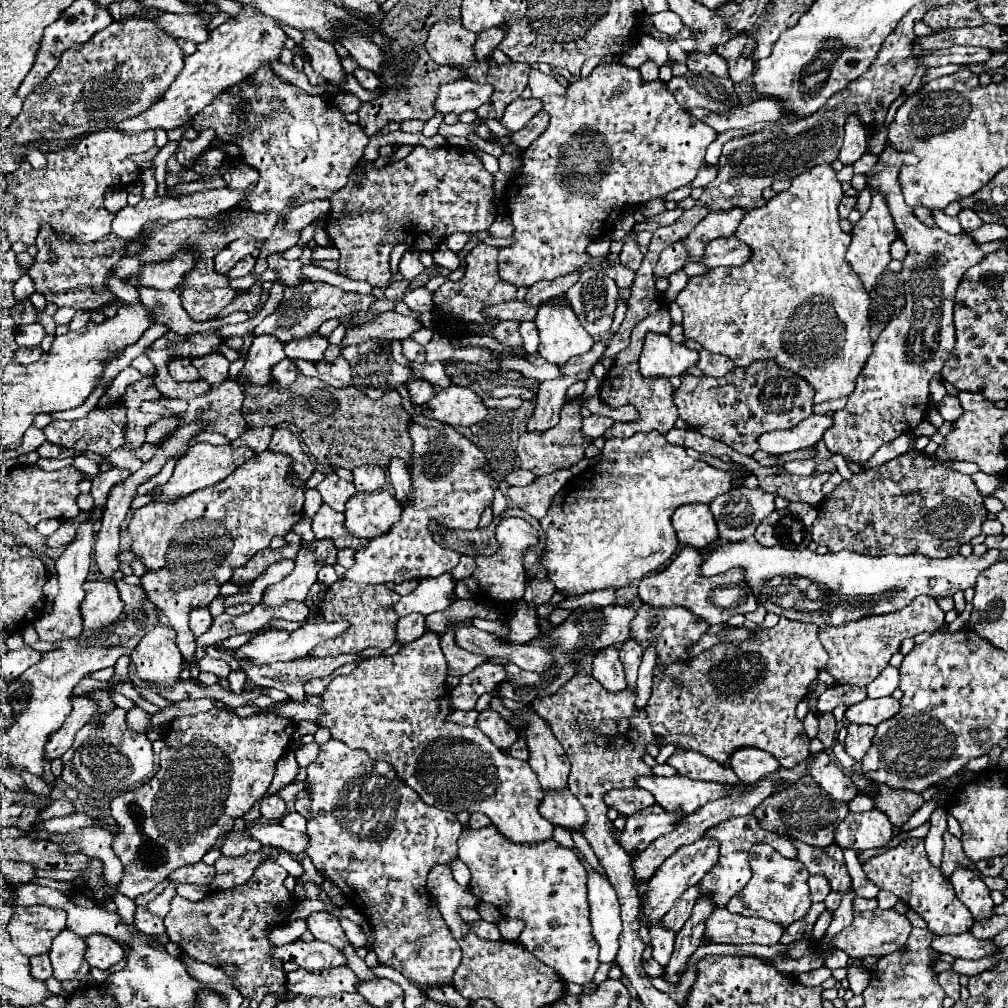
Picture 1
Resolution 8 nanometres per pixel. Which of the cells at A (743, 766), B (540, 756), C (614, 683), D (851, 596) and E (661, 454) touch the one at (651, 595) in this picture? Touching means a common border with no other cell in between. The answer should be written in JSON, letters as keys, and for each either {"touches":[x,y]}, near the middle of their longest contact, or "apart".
{"A":"apart","B":"apart","C":"apart","D":{"touches":[727,570]},"E":{"touches":[644,577]}}

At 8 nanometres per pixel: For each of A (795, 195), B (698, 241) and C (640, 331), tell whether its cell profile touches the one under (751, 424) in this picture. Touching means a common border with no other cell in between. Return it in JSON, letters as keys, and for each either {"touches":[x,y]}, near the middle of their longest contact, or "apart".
{"A":{"touches":[783,368]},"B":"apart","C":{"touches":[675,404]}}

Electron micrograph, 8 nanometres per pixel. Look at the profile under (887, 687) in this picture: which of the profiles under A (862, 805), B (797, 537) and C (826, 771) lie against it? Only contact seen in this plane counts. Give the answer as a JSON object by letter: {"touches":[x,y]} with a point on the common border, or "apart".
{"A":"apart","B":"apart","C":"apart"}

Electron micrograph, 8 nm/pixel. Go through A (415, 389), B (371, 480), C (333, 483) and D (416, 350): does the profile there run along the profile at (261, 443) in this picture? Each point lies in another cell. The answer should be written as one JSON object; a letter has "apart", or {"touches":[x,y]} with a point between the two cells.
{"A":"apart","B":"apart","C":"apart","D":"apart"}

